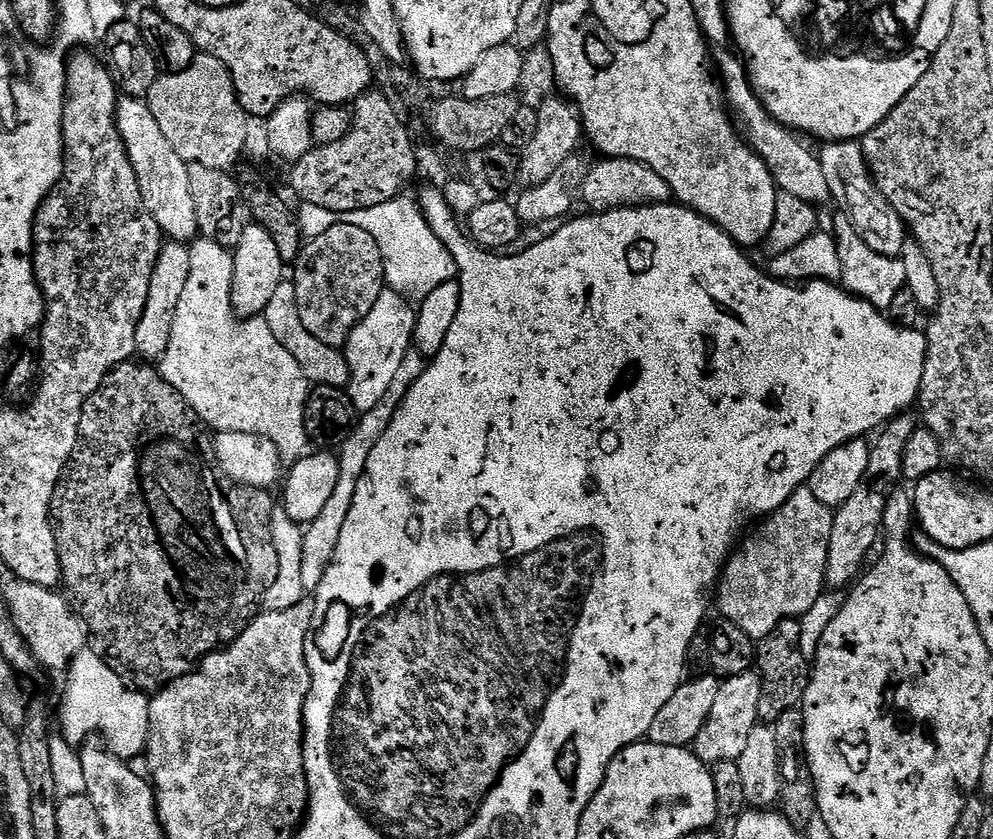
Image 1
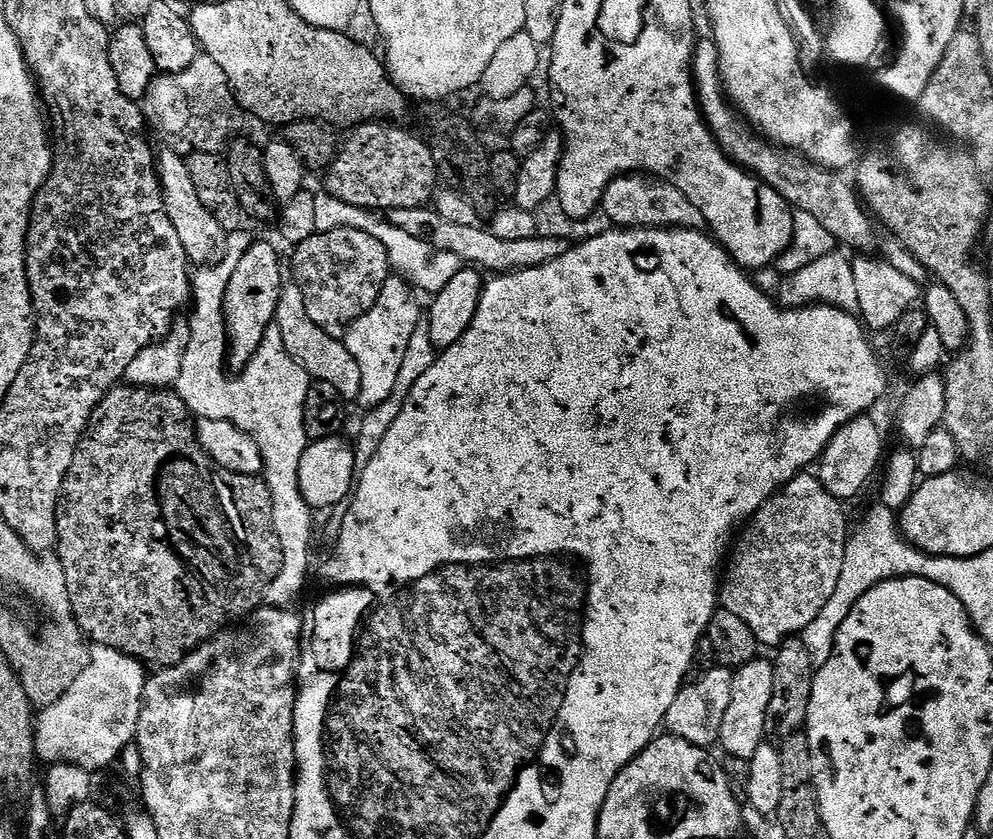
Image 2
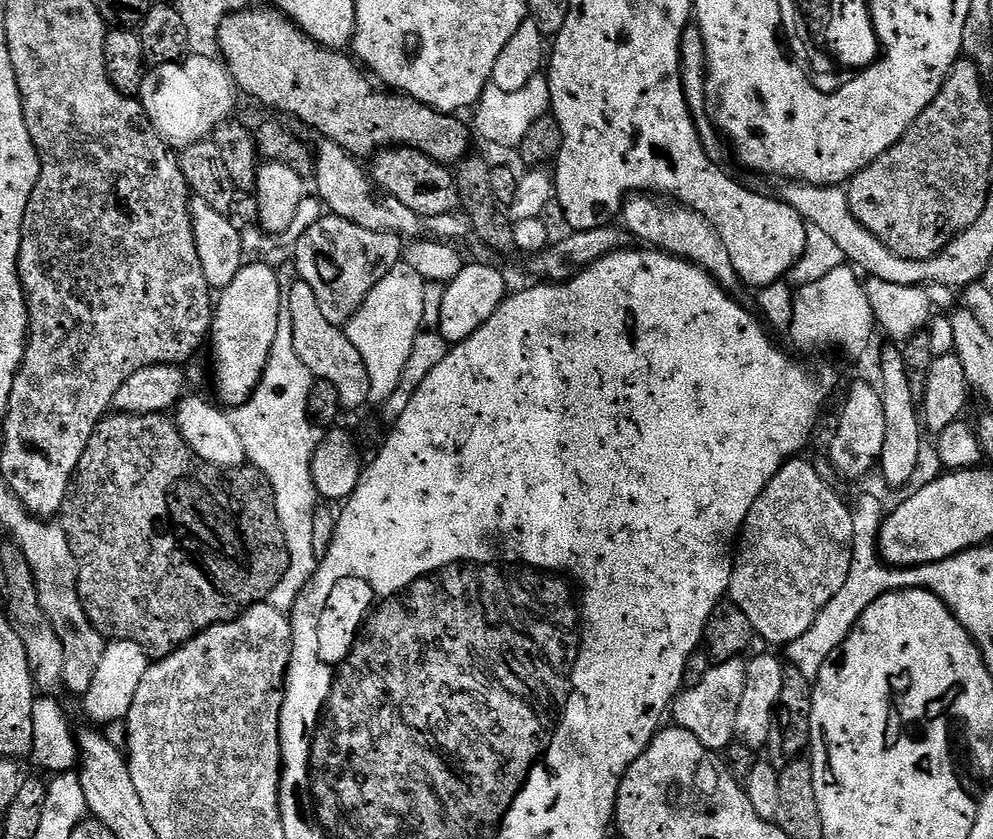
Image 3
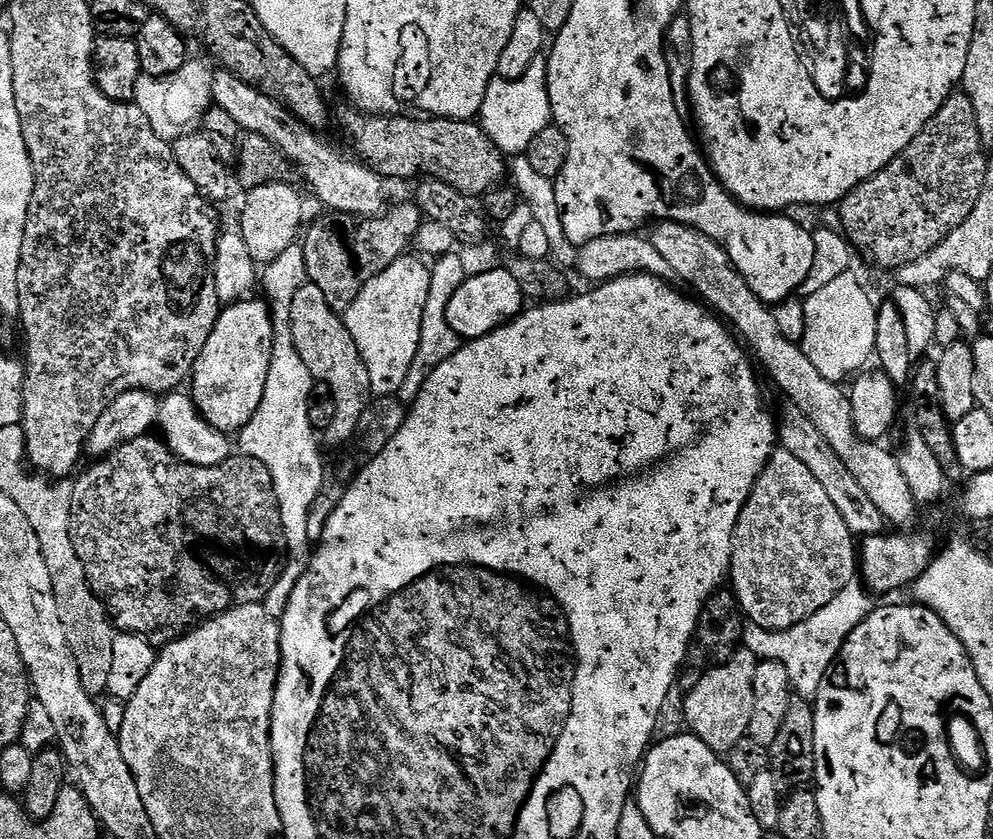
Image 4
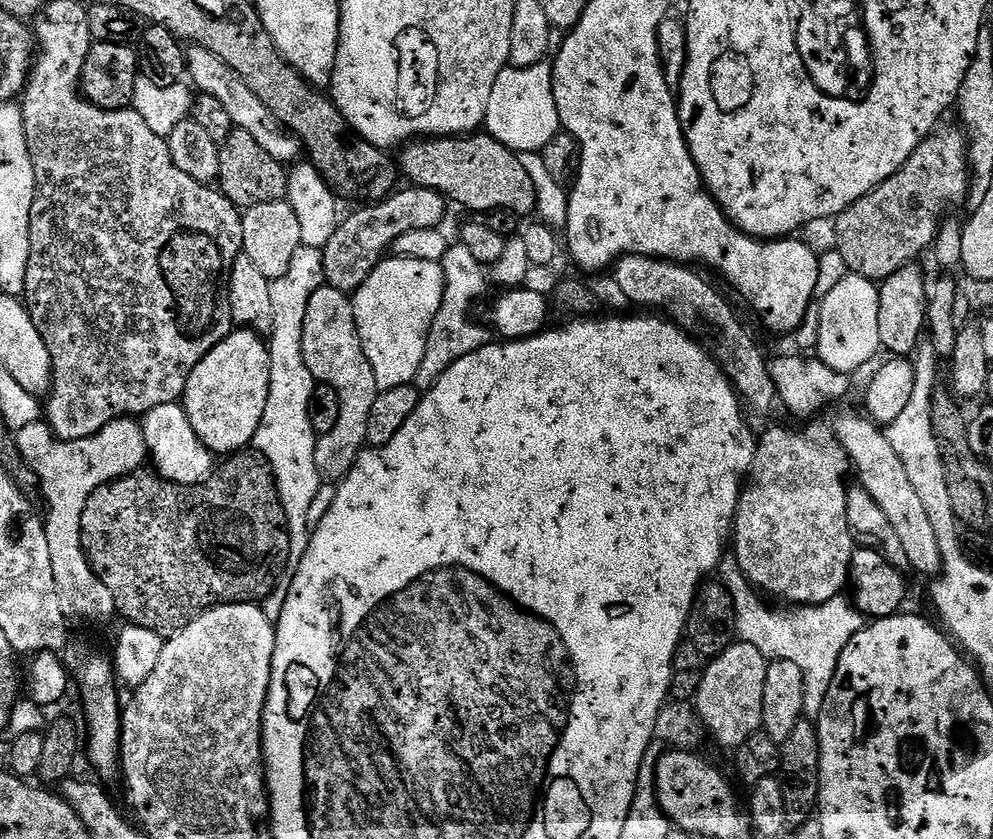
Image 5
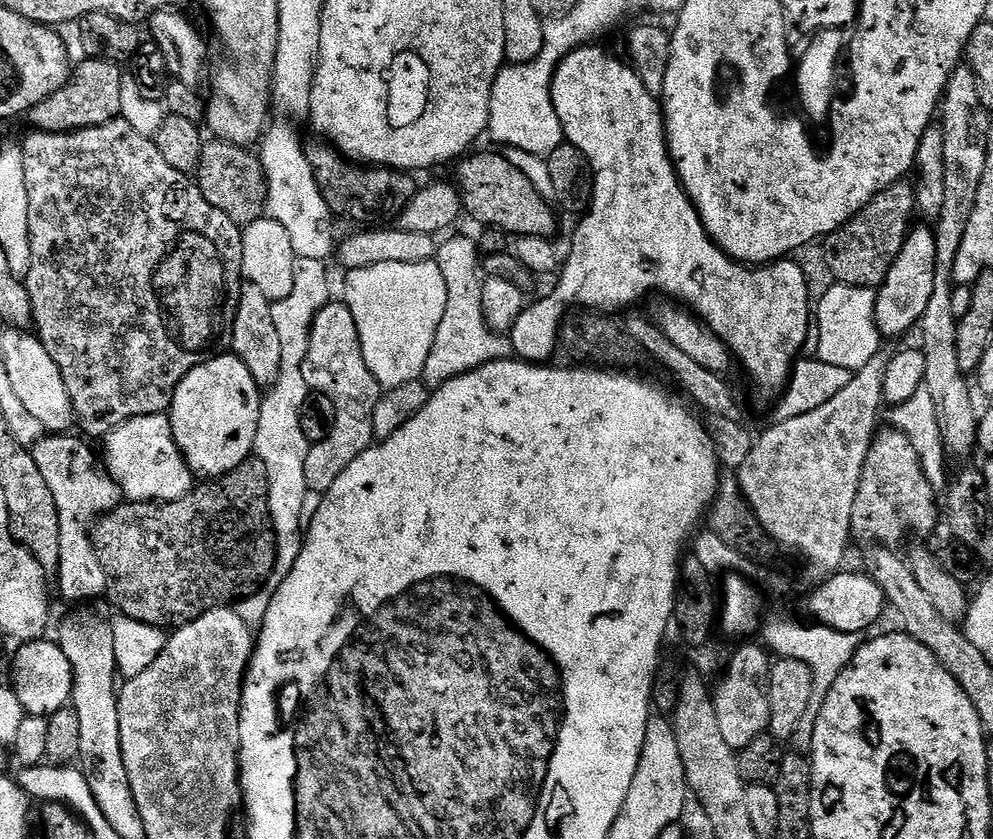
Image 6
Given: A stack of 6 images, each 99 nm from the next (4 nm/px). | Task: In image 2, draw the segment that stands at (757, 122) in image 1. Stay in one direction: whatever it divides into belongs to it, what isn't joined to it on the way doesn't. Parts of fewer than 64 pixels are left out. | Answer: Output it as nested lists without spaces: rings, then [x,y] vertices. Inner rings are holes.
[[[701,37],[697,41],[695,54],[692,56],[692,73],[700,112],[724,154],[741,168],[767,182],[791,209],[805,211],[815,217],[841,245],[849,244],[850,247],[857,248],[856,252],[860,254],[867,253],[867,248],[875,246],[873,217],[866,211],[853,181],[844,177],[847,175],[815,164],[800,152],[772,144],[762,137],[728,100],[721,74],[718,46],[712,37]]]

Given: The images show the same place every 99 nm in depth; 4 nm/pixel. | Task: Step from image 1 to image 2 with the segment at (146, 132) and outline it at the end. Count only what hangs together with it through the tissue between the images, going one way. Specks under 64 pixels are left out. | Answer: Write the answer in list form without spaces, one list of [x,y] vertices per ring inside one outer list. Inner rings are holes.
[[[165,150],[161,156],[159,153],[158,175],[160,186],[164,190],[164,206],[168,209],[168,217],[174,222],[174,230],[178,230],[178,238],[182,238],[182,246],[189,261],[196,266],[212,264],[221,251],[226,233],[211,210],[207,209],[198,198],[187,159],[181,153],[171,150]]]

